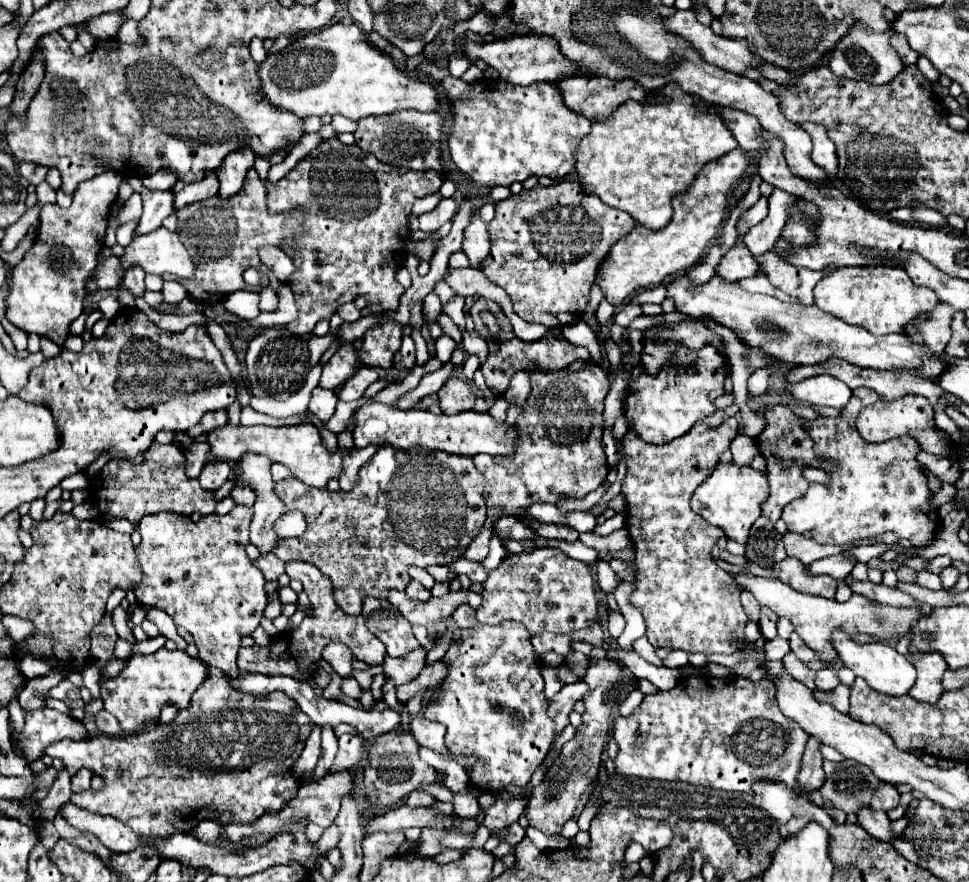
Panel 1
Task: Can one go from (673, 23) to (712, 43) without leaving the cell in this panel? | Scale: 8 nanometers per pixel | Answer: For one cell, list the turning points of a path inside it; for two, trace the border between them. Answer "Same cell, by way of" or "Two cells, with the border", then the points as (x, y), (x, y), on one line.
Same cell, by way of (694, 33)

